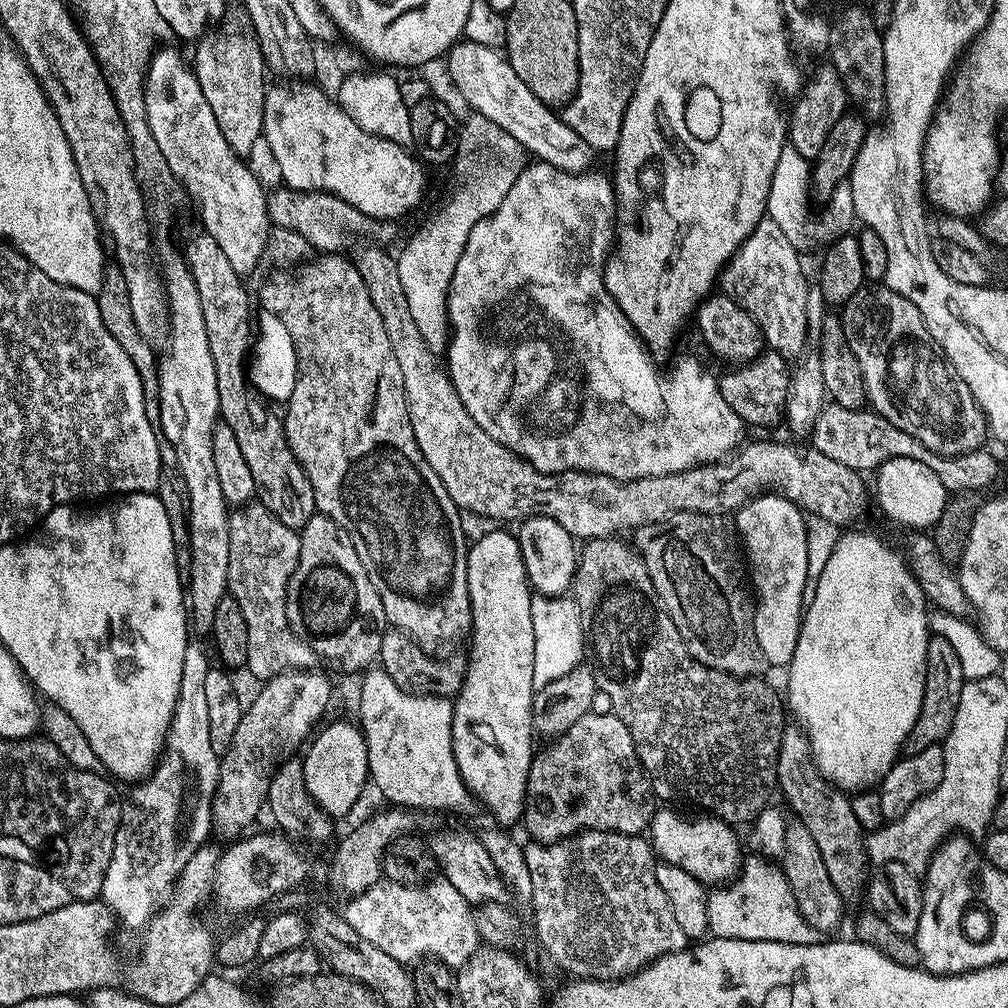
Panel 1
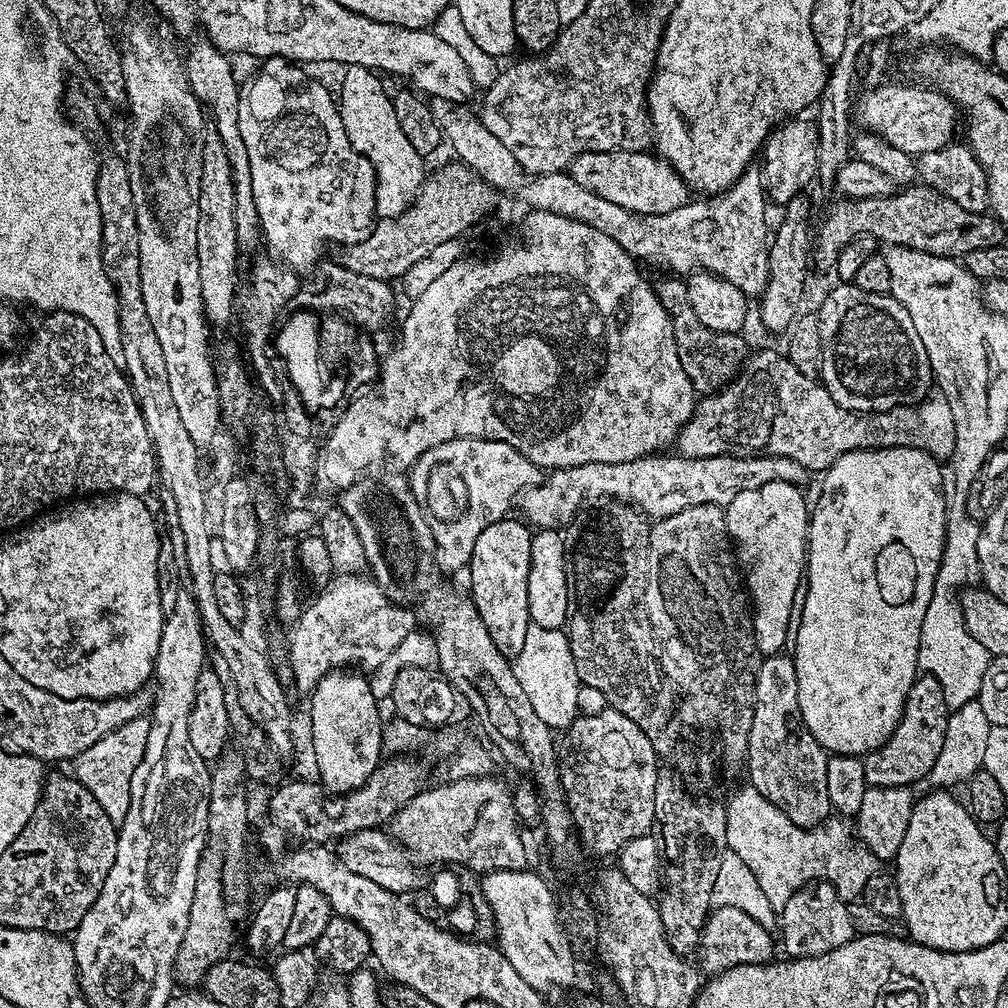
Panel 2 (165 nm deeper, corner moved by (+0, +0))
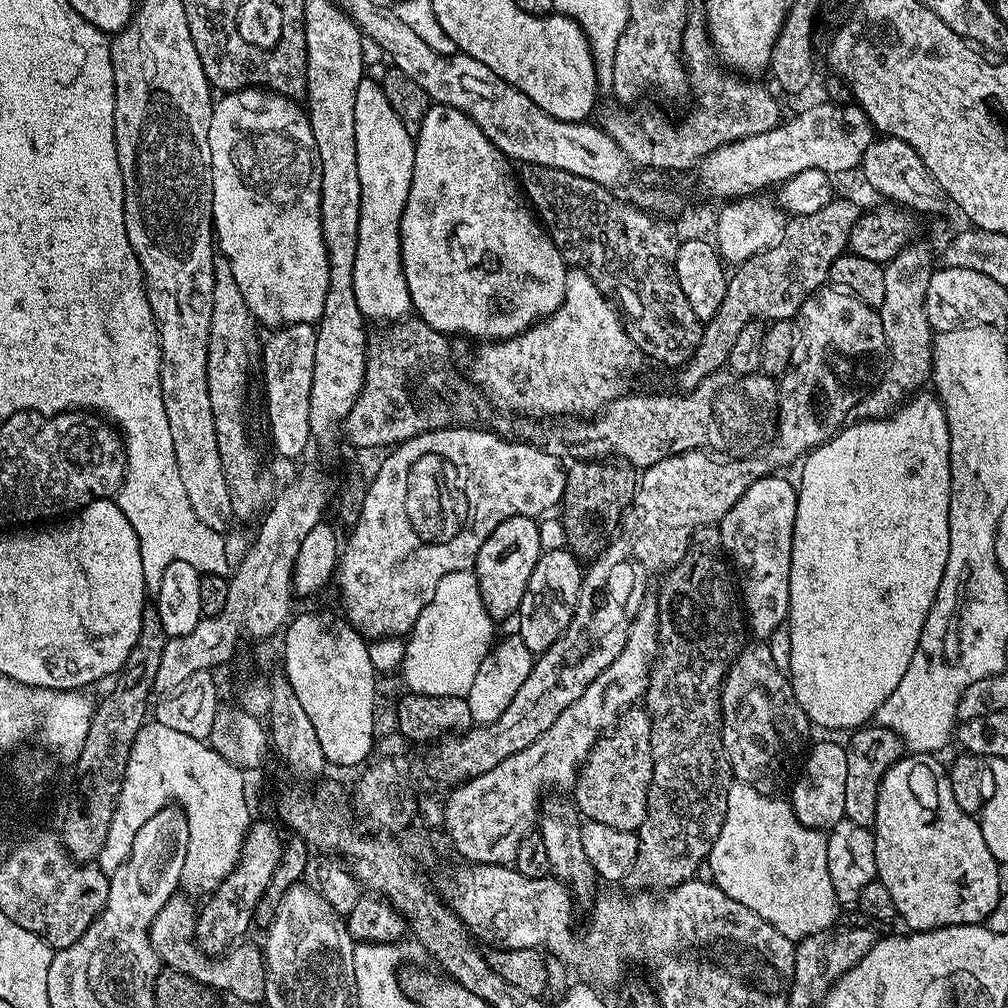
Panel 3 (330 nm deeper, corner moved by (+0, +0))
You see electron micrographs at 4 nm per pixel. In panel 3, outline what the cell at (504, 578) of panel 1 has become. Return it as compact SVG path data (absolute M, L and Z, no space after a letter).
M530 516L506 518L506 522L497 526L494 534L490 534L486 542L482 542L482 550L478 550L474 571L482 602L492 615L493 621L500 622L507 616L515 617L519 613L526 586L530 582L530 574L534 574L534 566L541 551L540 525Z

